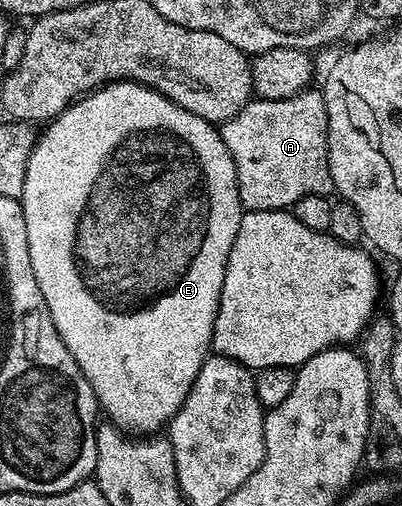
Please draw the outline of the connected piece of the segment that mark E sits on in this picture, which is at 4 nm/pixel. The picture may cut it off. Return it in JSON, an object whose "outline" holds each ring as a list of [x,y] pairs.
{"outline":[[[132,80],[128,82],[107,82],[104,86],[94,90],[92,94],[86,94],[78,98],[61,115],[52,119],[40,131],[37,143],[34,144],[33,151],[29,157],[23,192],[19,201],[23,208],[23,216],[27,220],[27,244],[31,248],[31,268],[35,268],[35,280],[39,280],[39,292],[43,292],[43,300],[47,300],[47,312],[51,312],[51,320],[55,320],[55,328],[59,332],[59,336],[63,340],[63,344],[67,344],[67,352],[71,352],[71,356],[75,356],[75,364],[79,364],[83,376],[91,384],[91,388],[97,397],[98,407],[103,411],[104,417],[105,414],[109,417],[106,419],[112,425],[116,426],[119,430],[124,430],[130,436],[156,435],[160,431],[157,430],[160,426],[161,429],[168,427],[169,421],[171,421],[175,416],[175,412],[183,404],[187,392],[193,387],[195,376],[199,376],[199,368],[203,365],[206,358],[210,357],[213,345],[213,325],[215,324],[215,316],[219,312],[219,300],[223,292],[223,276],[227,268],[229,253],[235,244],[235,236],[239,232],[239,224],[241,223],[243,207],[239,200],[239,184],[237,183],[237,173],[235,172],[235,160],[231,160],[231,152],[227,152],[227,144],[223,144],[220,129],[214,123],[187,112],[187,108],[179,108],[179,104],[167,100],[159,91],[153,90],[149,86],[140,86],[139,83]]]}

